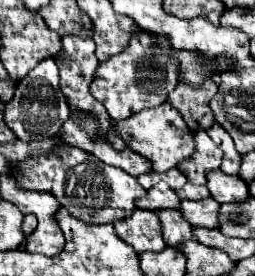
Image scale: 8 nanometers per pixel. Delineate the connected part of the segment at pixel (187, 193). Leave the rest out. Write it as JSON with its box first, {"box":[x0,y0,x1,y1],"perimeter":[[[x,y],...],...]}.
{"box":[176,183,210,199],"perimeter":[[[186,183],[182,189],[176,189],[176,195],[180,199],[206,199],[206,197],[210,197],[210,193],[206,191],[206,187],[192,185],[192,183]]]}

